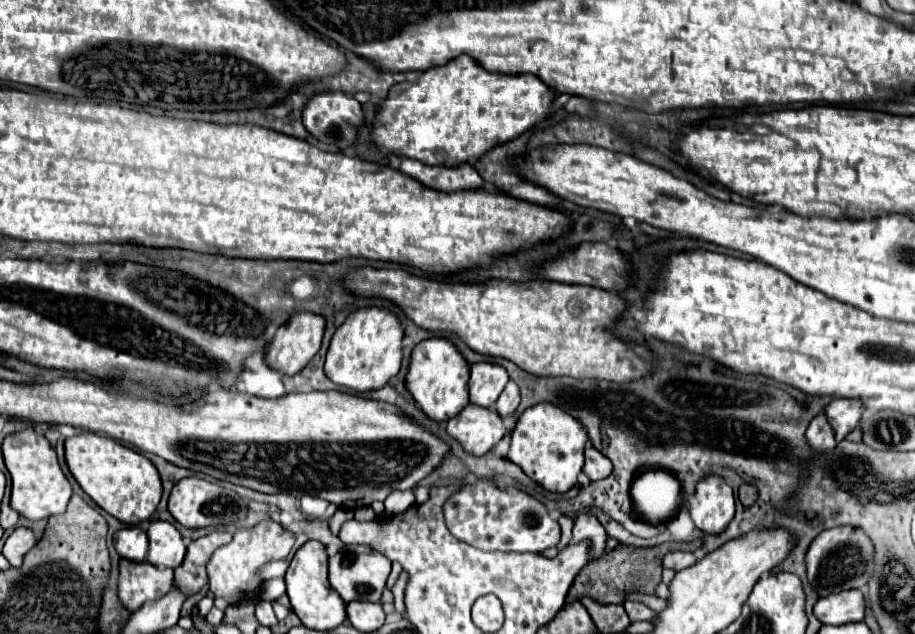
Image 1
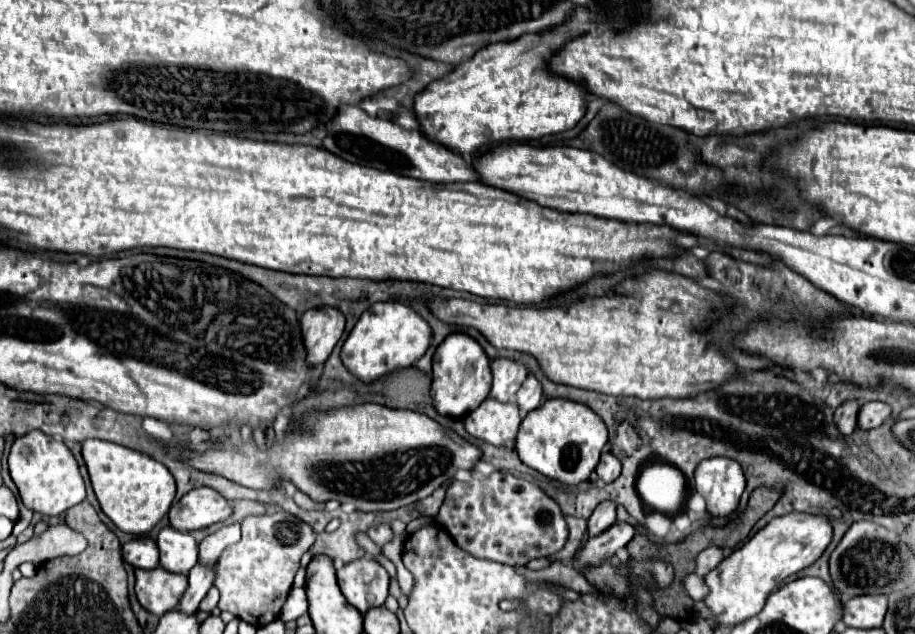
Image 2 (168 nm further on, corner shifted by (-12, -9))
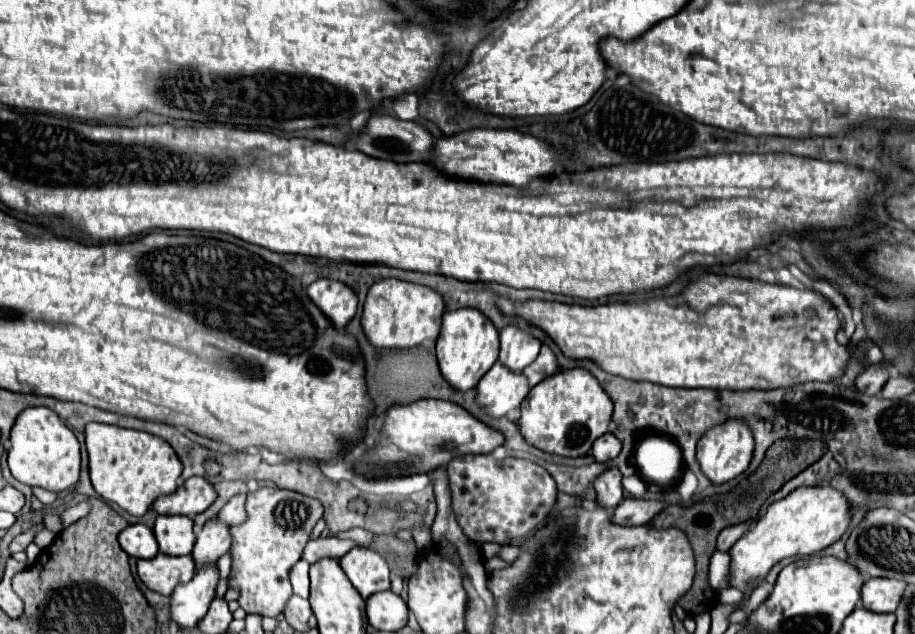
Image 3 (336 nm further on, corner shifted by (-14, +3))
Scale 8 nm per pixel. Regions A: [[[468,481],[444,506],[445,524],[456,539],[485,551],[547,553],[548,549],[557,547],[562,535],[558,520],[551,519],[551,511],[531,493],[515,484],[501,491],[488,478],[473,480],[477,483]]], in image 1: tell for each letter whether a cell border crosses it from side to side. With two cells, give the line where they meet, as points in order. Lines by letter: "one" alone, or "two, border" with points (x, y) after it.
A: one

